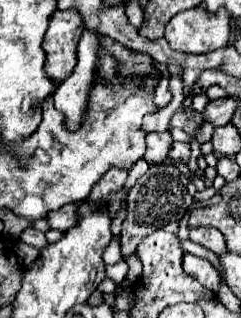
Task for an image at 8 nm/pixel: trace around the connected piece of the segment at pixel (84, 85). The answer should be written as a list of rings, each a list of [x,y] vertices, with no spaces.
[[[84,31],[78,43],[78,63],[72,75],[54,91],[54,105],[66,115],[66,127],[78,129],[88,105],[88,95],[96,77],[96,51],[100,47],[94,31]]]

